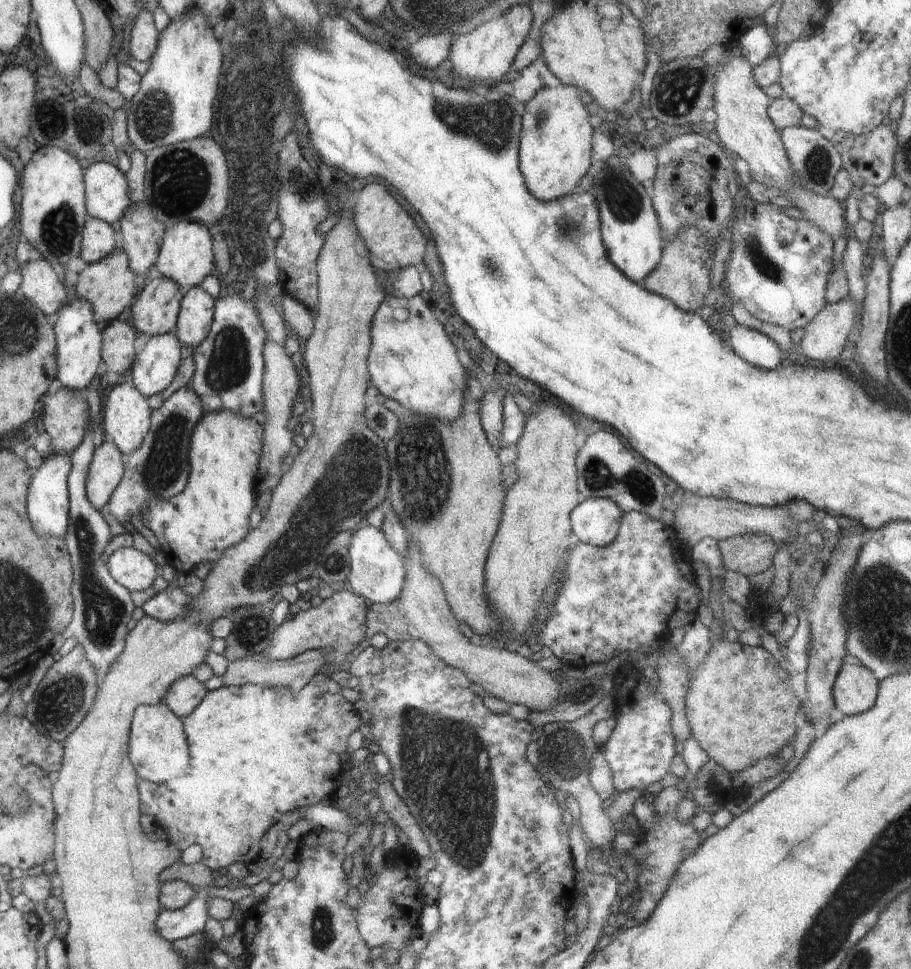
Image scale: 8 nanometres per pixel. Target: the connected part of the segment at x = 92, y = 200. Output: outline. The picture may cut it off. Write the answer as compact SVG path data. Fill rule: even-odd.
M104 161L89 165L86 172L88 214L108 224L123 218L130 207L127 176Z

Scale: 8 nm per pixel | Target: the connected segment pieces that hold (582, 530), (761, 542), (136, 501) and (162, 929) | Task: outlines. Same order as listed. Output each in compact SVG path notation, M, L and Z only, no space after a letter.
M580 499L570 515L571 529L583 543L605 547L614 542L623 513L612 499Z
M748 533L732 540L720 540L723 567L745 574L747 577L770 569L774 554L778 550L771 536L762 533Z
M190 386L178 389L160 408L151 414L151 430L142 446L128 454L123 482L115 488L108 508L116 520L128 525L133 514L147 511L155 501L180 494L189 477L189 448L193 430L204 414L201 398Z
M197 894L181 909L162 908L155 922L159 936L173 943L179 938L202 933L208 920L207 910L205 894Z

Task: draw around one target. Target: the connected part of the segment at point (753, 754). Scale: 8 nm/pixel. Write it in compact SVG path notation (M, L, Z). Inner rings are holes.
M724 638L713 644L711 651L708 653L704 664L697 670L697 674L690 678L690 685L686 695L686 708L687 719L691 726L691 736L694 737L700 748L706 752L710 759L717 762L717 764L730 771L731 773L739 773L746 770L748 767L755 765L759 760L767 759L768 757L778 756L785 752L786 746L790 744L796 732L796 725L794 725L794 718L800 708L800 700L798 699L794 688L790 683L791 675L786 670L785 665L780 665L771 653L768 653L760 645L754 644L745 645L744 643L734 643Z

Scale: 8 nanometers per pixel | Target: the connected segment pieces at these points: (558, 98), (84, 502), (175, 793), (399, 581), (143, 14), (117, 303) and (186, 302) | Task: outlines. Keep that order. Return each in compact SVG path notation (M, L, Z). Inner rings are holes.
M574 85L561 87L543 86L526 104L521 118L519 134L519 167L528 190L541 201L551 201L563 196L572 195L579 187L582 177L589 173L592 158L592 135L590 113L582 103L580 89Z
M87 432L80 448L70 454L73 462L72 476L69 477L71 524L65 540L74 568L74 582L71 584L74 616L62 636L78 640L78 644L83 646L87 660L94 665L97 676L97 673L107 674L123 654L124 638L127 638L126 632L128 632L126 626L132 618L134 603L130 591L115 580L109 568L106 568L106 560L102 560L104 548L110 542L112 534L110 526L88 498L88 466L92 464L92 452L95 452L92 433Z
M316 673L310 682L303 686L300 691L294 692L284 685L270 685L264 687L262 685L232 685L229 687L220 687L213 691L208 691L202 702L190 713L182 719L185 733L187 736L189 753L192 764L194 764L194 772L184 774L176 780L176 786L168 786L168 784L152 784L152 782L140 782L140 796L144 796L144 814L150 814L156 818L156 822L160 822L170 836L170 842L180 852L194 852L202 862L218 871L220 868L226 868L229 864L241 862L249 865L252 862L260 860L260 840L268 829L275 823L282 820L292 811L308 807L317 803L323 803L324 798L331 798L335 790L343 783L343 771L349 766L346 762L340 761L340 755L348 753L347 742L350 734L359 730L362 720L360 714L355 711L354 705L341 695L341 688L338 683L323 673Z
M363 523L351 536L349 544L349 567L350 572L347 576L352 592L361 596L363 599L370 600L374 604L391 603L402 590L404 579L406 576L404 568L404 557L396 552L395 548L387 541L384 531L379 528L374 528L368 523Z
M142 7L130 32L129 54L137 61L149 62L156 52L160 33L154 27L152 13Z
M124 249L112 251L106 258L87 265L79 272L79 280L76 285L77 298L87 300L93 306L96 321L110 323L118 318L134 300L136 282L134 271L129 264L127 252Z
M200 285L183 290L174 333L183 346L198 346L208 336L215 298Z

